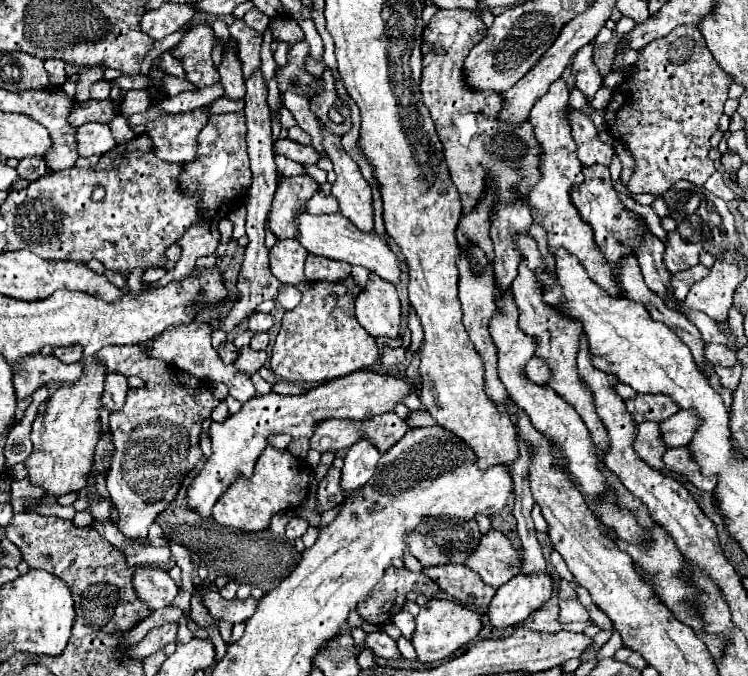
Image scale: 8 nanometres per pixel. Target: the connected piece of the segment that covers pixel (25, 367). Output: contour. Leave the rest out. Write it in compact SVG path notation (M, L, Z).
M28 356L20 362L20 366L14 372L14 388L16 396L22 400L26 396L32 396L36 388L48 384L48 382L58 382L58 384L76 384L80 376L84 374L84 364L60 364L56 356Z

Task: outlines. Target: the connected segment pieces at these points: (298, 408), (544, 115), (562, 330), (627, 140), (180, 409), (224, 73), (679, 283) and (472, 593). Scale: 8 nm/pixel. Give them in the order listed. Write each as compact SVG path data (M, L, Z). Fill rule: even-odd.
M360 370L348 376L336 378L332 382L320 384L310 388L298 396L280 396L270 392L260 398L252 398L244 402L242 410L234 416L228 416L224 422L210 424L210 440L212 440L212 454L204 462L200 474L192 480L186 492L186 506L196 512L200 518L208 518L216 500L230 488L240 476L250 478L254 472L254 462L268 446L270 436L274 434L288 434L292 438L312 438L316 424L332 418L344 420L368 420L378 414L392 412L398 404L404 402L408 394L414 394L416 386L414 380L408 376L392 376L380 374L374 370Z
M556 80L548 88L548 92L534 104L534 108L530 112L530 124L534 126L536 140L544 148L542 162L540 162L542 178L530 192L530 204L534 208L532 218L546 228L548 246L550 246L552 256L556 254L558 248L566 248L570 254L578 256L578 260L586 268L588 276L600 288L604 288L606 292L616 296L616 282L612 280L610 264L604 260L604 256L600 256L600 248L596 248L596 242L592 240L592 228L588 228L588 224L584 224L584 218L580 216L580 212L576 212L576 206L572 204L570 188L580 184L580 180L584 180L584 176L580 172L582 164L580 164L578 154L576 154L578 148L576 148L574 138L572 138L570 122L564 120L566 110L568 110L568 88L566 88L564 80Z
M524 260L520 262L518 268L518 276L512 282L512 292L520 310L520 328L534 336L538 340L538 350L536 356L542 356L550 368L552 368L552 378L548 380L548 386L554 388L566 402L570 402L576 412L580 412L582 420L586 422L590 436L598 448L598 458L602 458L604 450L608 448L608 438L606 438L606 430L600 422L600 418L594 412L594 402L592 402L592 394L590 390L580 382L578 372L576 372L576 352L578 352L578 340L580 340L580 322L578 320L568 320L568 316L560 316L560 312L554 312L556 308L552 308L550 304L544 304L544 286L540 284L536 272L532 272L528 268L528 264L524 264Z
M696 26L676 28L668 36L644 46L636 66L638 72L614 90L612 102L606 108L606 124L610 134L624 142L636 160L628 188L634 194L650 192L660 196L678 180L688 180L696 186L702 186L714 172L714 162L708 158L710 136L718 130L718 120L724 114L722 108L728 100L726 92L732 84L732 78L712 58L710 50L706 48L706 40Z
M108 346L100 348L100 352L96 352L94 356L96 360L106 364L108 372L140 376L146 382L144 388L130 388L124 408L120 412L110 414L110 430L114 434L116 452L108 472L108 492L118 510L120 532L130 540L144 540L148 538L148 530L154 524L156 516L174 500L182 478L200 460L202 450L198 444L198 436L202 430L202 420L212 414L212 410L218 406L218 400L212 396L210 386L178 368L172 368L164 360L148 358L148 354L140 346Z
M226 50L222 56L222 64L218 66L220 84L224 88L224 96L230 100L242 100L244 98L244 78L242 78L242 64L236 60L234 50Z
M696 264L696 266L694 266L694 268L690 268L690 270L680 271L674 274L671 284L674 289L676 300L678 300L678 302L684 302L686 294L690 292L690 286L692 286L696 280L700 280L700 278L708 276L708 272L710 272L708 268L704 268L702 264Z
M446 564L442 568L424 568L424 574L464 606L486 608L496 592L494 588L486 586L468 566Z

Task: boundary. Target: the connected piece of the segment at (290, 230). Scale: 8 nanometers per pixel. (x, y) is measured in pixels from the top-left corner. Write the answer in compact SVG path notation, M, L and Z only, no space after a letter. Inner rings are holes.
M292 176L278 184L270 210L270 230L276 238L296 236L296 214L304 210L304 202L320 188L320 184L310 176Z

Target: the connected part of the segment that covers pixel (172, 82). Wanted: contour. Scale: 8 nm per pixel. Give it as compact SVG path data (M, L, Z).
M172 75L166 76L162 84L164 84L164 89L166 90L169 96L175 96L179 94L181 91L187 91L187 90L197 91L198 90L196 86L194 86L192 83L187 81L186 79L180 79Z

